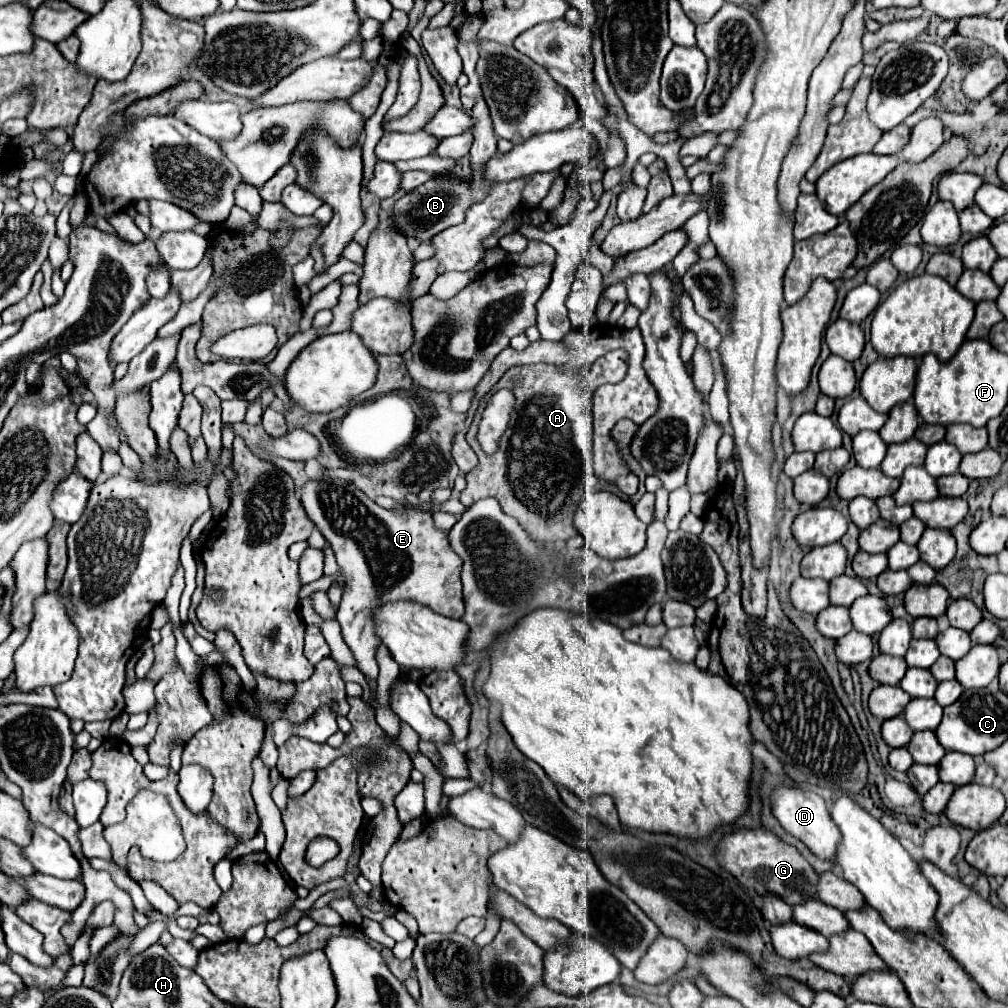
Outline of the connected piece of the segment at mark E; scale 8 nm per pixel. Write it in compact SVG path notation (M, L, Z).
M311 479L301 487L301 501L331 543L341 577L345 579L343 599L337 611L337 621L349 649L353 651L363 675L377 679L379 665L375 659L377 641L373 625L373 609L389 601L417 601L439 615L461 619L461 557L449 545L449 533L433 525L431 513L405 509L401 515L389 513L361 493L353 483L339 479Z

